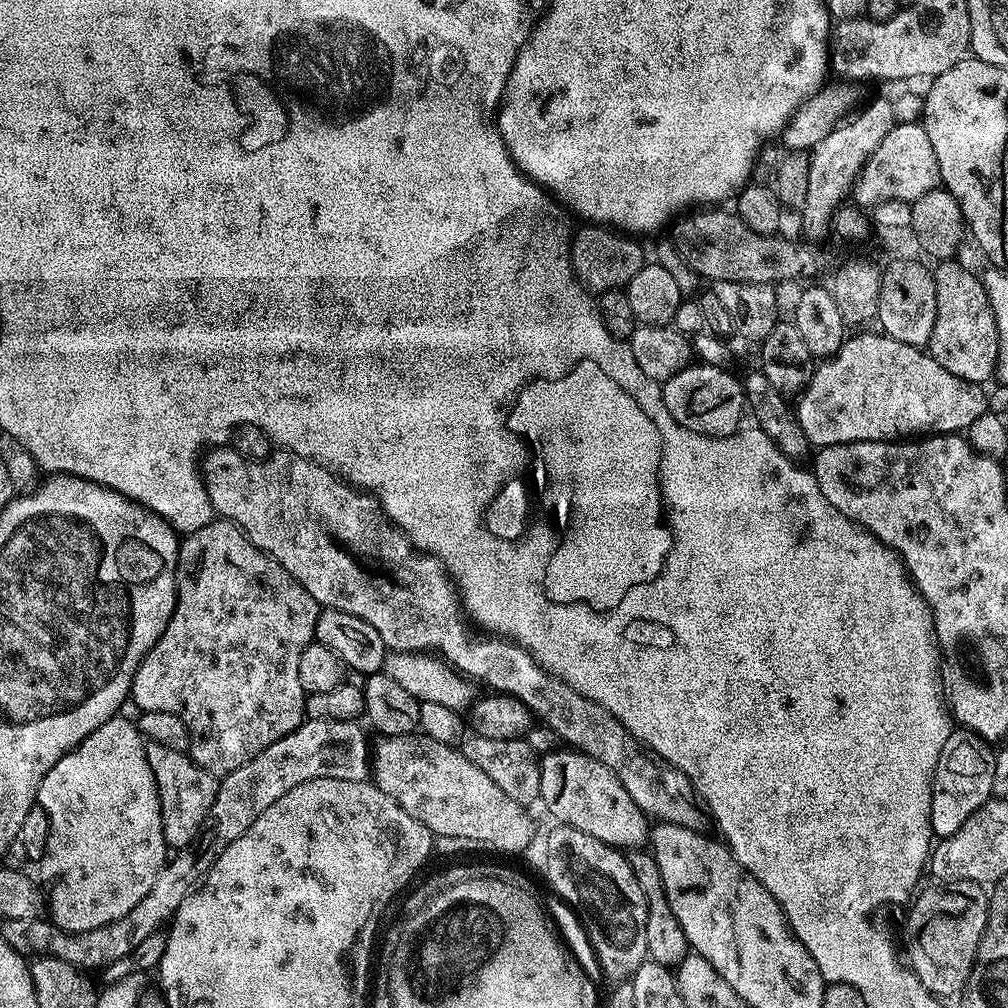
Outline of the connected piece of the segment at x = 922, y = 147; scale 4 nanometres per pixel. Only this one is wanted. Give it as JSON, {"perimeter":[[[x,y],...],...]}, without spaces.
{"perimeter":[[[897,123],[896,127],[890,130],[890,134],[882,138],[882,142],[860,169],[860,175],[853,183],[850,196],[861,209],[871,210],[882,202],[917,200],[939,184],[940,171],[934,158],[934,146],[930,146],[930,138],[923,123]]]}

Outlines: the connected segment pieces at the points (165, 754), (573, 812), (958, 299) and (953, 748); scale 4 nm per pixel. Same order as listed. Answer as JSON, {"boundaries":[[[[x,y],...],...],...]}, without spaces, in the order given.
{"boundaries":[[[[153,740],[147,741],[144,749],[146,762],[150,762],[150,770],[154,770],[156,775],[162,810],[162,834],[169,849],[179,850],[194,842],[194,838],[200,833],[210,806],[214,806],[217,777],[202,770],[202,766],[198,766],[188,752],[170,750],[170,746],[158,746],[158,742]]],[[[575,750],[564,752],[548,752],[540,756],[540,799],[539,803],[556,819],[557,825],[569,824],[572,828],[582,830],[602,842],[612,845],[613,848],[640,850],[650,840],[650,820],[634,802],[634,798],[626,792],[626,786],[614,778],[602,762],[590,758],[586,754]]],[[[955,259],[941,260],[932,272],[936,291],[936,318],[926,348],[938,366],[942,366],[942,370],[950,370],[954,378],[984,386],[988,379],[991,381],[996,375],[1000,350],[998,326],[994,322],[994,310],[990,306],[983,279],[956,263]]],[[[954,730],[950,738],[946,738],[946,746],[942,746],[942,754],[938,754],[938,766],[932,779],[930,822],[933,837],[943,838],[957,832],[974,810],[993,799],[993,786],[993,749],[970,731]]]]}

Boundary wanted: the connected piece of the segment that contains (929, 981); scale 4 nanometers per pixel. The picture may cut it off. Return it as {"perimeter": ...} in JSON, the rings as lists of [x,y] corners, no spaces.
{"perimeter":[[[950,882],[932,887],[936,888],[925,887],[907,909],[902,948],[908,951],[907,967],[920,987],[939,998],[956,998],[963,993],[972,976],[978,946],[988,921],[989,893],[985,885],[970,882]]]}

